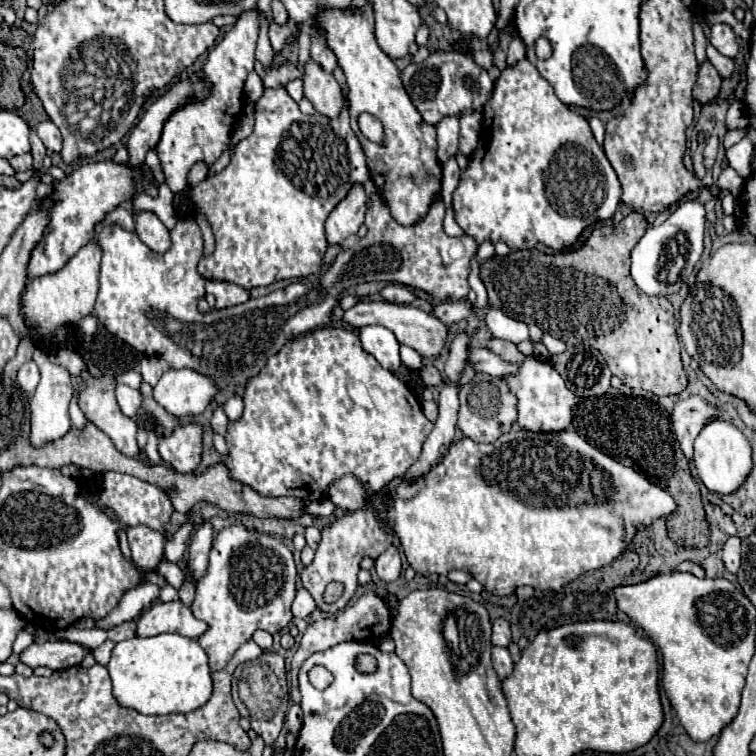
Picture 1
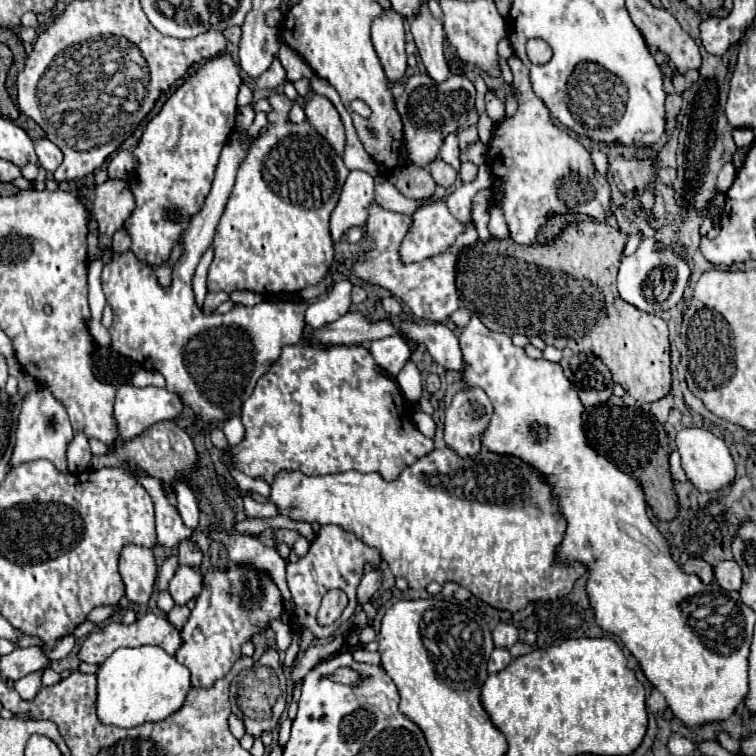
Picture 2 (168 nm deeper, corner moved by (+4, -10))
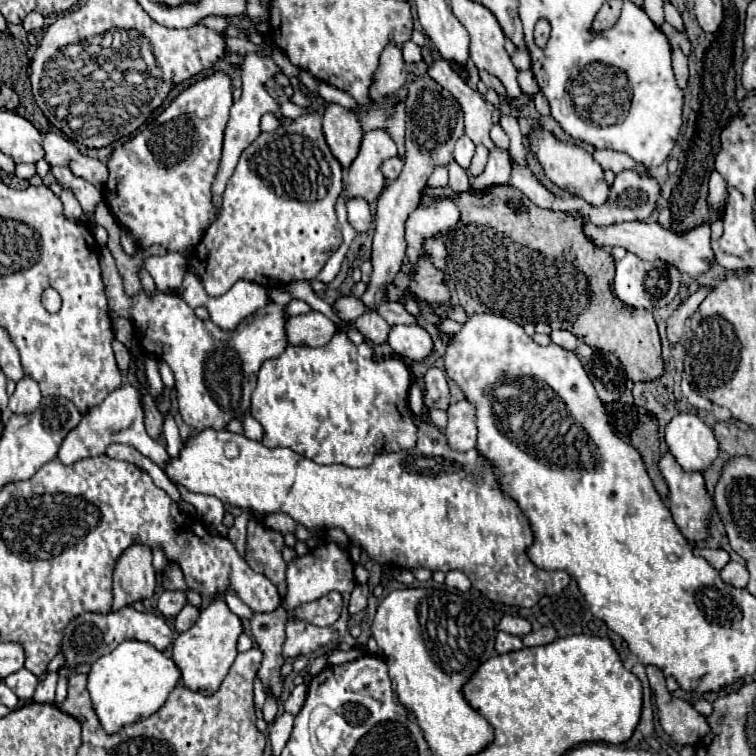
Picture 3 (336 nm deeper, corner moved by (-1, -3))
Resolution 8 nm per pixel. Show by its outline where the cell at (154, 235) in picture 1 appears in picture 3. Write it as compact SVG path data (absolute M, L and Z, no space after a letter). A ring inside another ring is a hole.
M214 71L212 75L184 89L150 125L146 125L138 135L128 139L122 147L114 149L108 161L110 179L106 183L106 201L116 221L130 229L140 247L146 249L152 245L162 245L168 251L184 253L188 247L198 243L202 231L210 225L210 221L216 219L210 185L218 171L230 107L232 107L232 77L224 71Z

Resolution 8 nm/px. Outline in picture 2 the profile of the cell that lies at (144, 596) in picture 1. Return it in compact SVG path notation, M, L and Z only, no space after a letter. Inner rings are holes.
M171 556L169 557L161 566L158 572L158 590L159 592L167 591L168 585L173 578L177 568L179 567L178 557Z

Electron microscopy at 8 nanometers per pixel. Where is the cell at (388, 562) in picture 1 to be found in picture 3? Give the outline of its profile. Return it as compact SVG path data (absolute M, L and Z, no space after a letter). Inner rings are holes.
M356 585L356 587L354 587L352 597L350 597L350 607L348 607L350 615L354 615L354 613L358 613L358 611L362 611L362 609L366 607L368 595L370 595L368 585Z

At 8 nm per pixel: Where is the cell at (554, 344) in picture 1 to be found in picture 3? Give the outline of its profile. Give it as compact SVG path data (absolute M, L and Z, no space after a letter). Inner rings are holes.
M552 331L550 339L552 339L552 343L556 343L560 347L566 347L568 351L574 351L576 345L578 345L578 339L574 335L570 335L568 331Z

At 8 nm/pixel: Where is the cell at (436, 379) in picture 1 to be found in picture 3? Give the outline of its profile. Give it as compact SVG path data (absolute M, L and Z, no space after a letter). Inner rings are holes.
M430 367L426 377L424 377L424 405L428 409L436 407L446 411L448 403L450 403L450 393L448 393L448 383L444 377L444 371L440 371L438 367Z

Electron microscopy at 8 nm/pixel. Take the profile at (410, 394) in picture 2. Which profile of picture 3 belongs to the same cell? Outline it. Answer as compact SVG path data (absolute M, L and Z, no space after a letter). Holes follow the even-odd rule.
M414 377L414 383L412 383L410 395L408 395L408 403L410 403L410 409L414 415L420 415L420 411L422 411L422 397L424 397L424 393L422 393L420 385L416 383L416 377Z

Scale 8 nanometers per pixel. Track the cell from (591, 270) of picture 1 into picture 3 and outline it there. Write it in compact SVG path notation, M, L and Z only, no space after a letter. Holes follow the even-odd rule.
M510 185L492 187L484 195L472 189L468 193L454 193L450 187L444 187L442 195L452 197L462 211L454 237L450 233L450 239L446 241L446 273L454 283L460 307L466 315L494 313L520 325L548 323L550 327L570 331L586 345L614 353L620 359L626 377L634 383L656 381L664 375L662 343L652 311L628 307L614 295L614 257L586 237L582 217L538 209L524 193Z

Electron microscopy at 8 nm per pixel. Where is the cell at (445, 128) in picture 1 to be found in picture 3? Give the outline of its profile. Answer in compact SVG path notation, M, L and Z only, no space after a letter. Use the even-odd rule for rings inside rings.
M462 135L454 145L454 159L462 169L468 169L472 155L474 155L474 143L470 139L466 139L466 135Z

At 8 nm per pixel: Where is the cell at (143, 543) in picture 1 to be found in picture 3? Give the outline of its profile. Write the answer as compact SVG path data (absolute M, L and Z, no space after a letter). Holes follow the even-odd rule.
M142 543L130 545L116 561L112 611L152 597L154 587L156 571L152 565L152 549Z

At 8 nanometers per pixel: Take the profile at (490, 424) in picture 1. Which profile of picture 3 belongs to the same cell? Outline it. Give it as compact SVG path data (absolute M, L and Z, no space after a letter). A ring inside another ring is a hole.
M462 399L448 407L446 437L454 451L468 451L476 447L476 407L472 401Z

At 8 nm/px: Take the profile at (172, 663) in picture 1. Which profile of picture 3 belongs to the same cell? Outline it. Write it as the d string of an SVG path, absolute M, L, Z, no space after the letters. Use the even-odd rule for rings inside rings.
M124 641L112 653L92 663L88 673L88 691L104 731L114 733L124 725L136 723L156 713L180 679L182 673L178 665L154 645L142 641Z

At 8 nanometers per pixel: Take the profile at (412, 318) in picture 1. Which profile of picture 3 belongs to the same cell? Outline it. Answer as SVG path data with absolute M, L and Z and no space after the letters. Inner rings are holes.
M310 311L306 315L290 317L286 323L286 331L290 335L290 345L306 345L306 347L322 347L326 345L338 325L318 311Z

